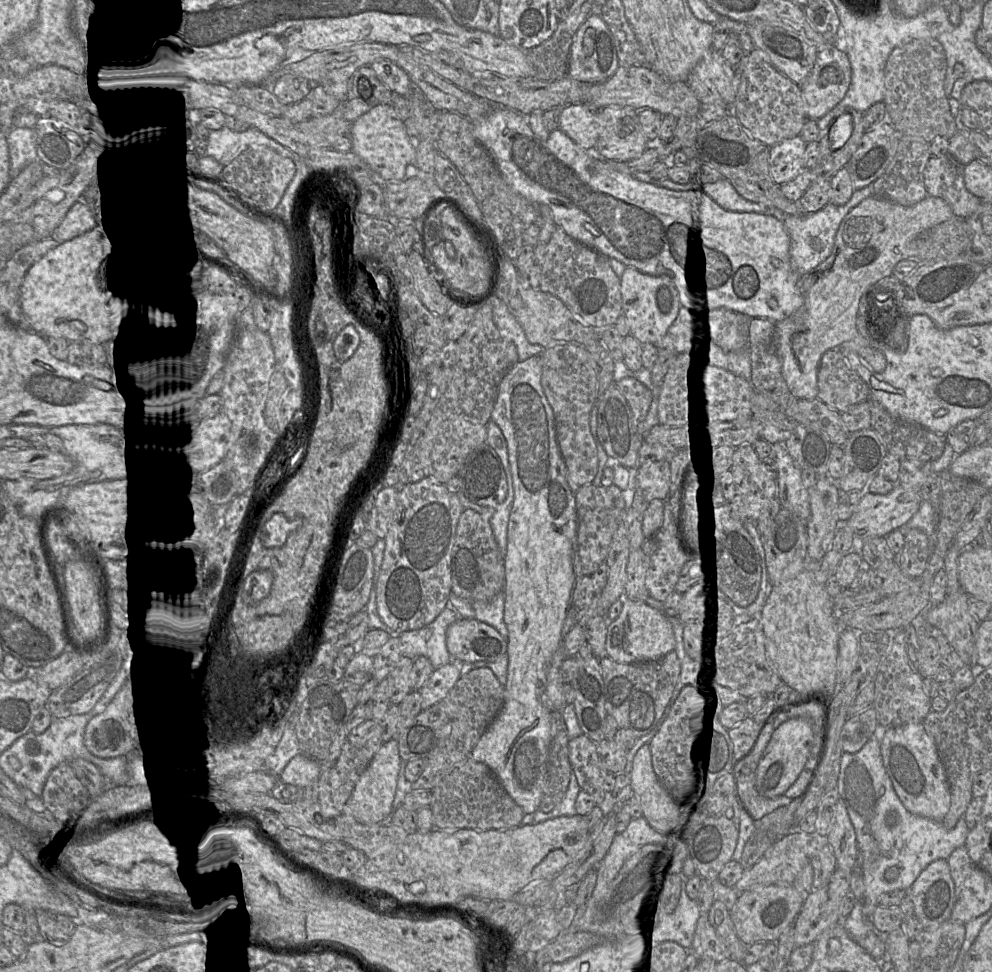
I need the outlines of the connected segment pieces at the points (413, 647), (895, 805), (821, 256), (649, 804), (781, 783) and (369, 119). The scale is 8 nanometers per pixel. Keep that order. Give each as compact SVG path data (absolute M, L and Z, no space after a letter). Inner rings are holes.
M448 600L446 608L431 624L417 630L405 631L399 635L402 641L402 657L406 656L414 660L418 656L425 656L429 659L434 669L454 661L446 646L446 632L448 627L459 618L461 617L458 612Z
M879 724L861 750L842 754L837 781L837 794L855 829L859 851L858 867L861 868L864 883L862 901L857 901L850 914L842 920L842 925L852 937L864 937L868 931L875 930L866 916L873 914L882 894L894 890L909 891L930 863L939 859L947 860L955 849L965 846L970 831L964 818L953 828L947 829L941 822L918 816L905 808L883 764L881 742L886 729ZM890 812L898 813L898 824L888 825L887 815ZM893 867L899 870L898 876L893 881L887 881L885 872Z
M870 184L862 189L855 190L850 200L844 205L838 206L829 202L821 210L815 213L805 213L800 217L786 214L779 209L768 209L768 214L782 221L789 234L791 264L798 275L806 275L831 255L836 233L845 216L864 199L872 196L875 196L875 194L873 184Z
M648 744L641 746L633 758L630 784L639 800L643 817L654 830L663 834L676 834L689 821L691 812L666 791L654 773Z
M789 719L773 732L756 771L756 789L761 796L775 798L784 795L797 780L810 756L811 740L811 727L803 719Z
M378 104L352 123L352 151L386 181L406 178L406 167L415 164L415 141L391 104Z

